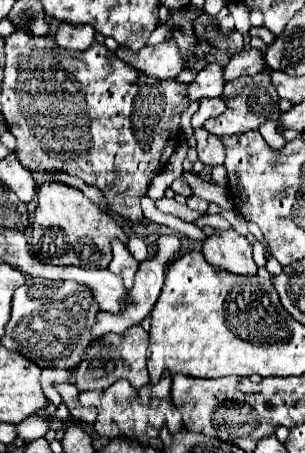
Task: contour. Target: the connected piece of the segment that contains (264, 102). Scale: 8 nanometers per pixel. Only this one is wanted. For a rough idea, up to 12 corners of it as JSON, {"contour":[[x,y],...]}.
{"contour":[[268,73],[224,85],[212,135],[240,135],[280,117]]}

